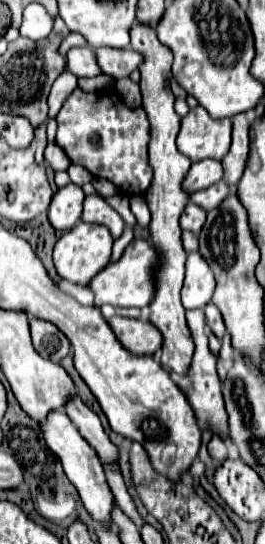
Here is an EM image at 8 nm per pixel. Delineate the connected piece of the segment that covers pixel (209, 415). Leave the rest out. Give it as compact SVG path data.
M189 309L187 311L187 325L189 325L193 341L195 341L195 353L193 353L193 361L187 369L187 379L191 385L185 387L183 393L189 401L189 405L193 407L197 419L203 423L203 427L209 429L213 435L219 435L221 439L227 441L227 411L225 411L225 403L223 403L223 395L221 395L221 381L219 381L219 373L217 373L217 355L207 345L203 311Z

